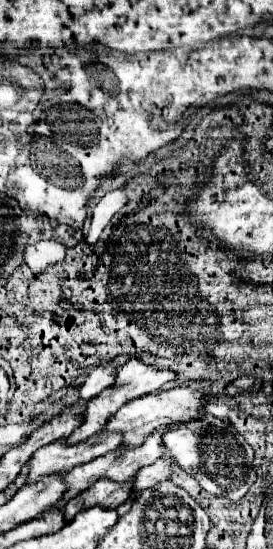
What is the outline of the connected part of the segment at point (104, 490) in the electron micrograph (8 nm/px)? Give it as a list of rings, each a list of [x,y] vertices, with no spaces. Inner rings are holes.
[[[102,480],[96,482],[94,486],[90,486],[90,490],[84,490],[82,494],[78,494],[78,498],[74,498],[74,502],[70,502],[70,506],[66,506],[64,510],[64,518],[66,522],[72,522],[74,516],[82,510],[100,506],[104,510],[110,508],[118,508],[130,494],[130,482],[110,482],[110,480]]]

